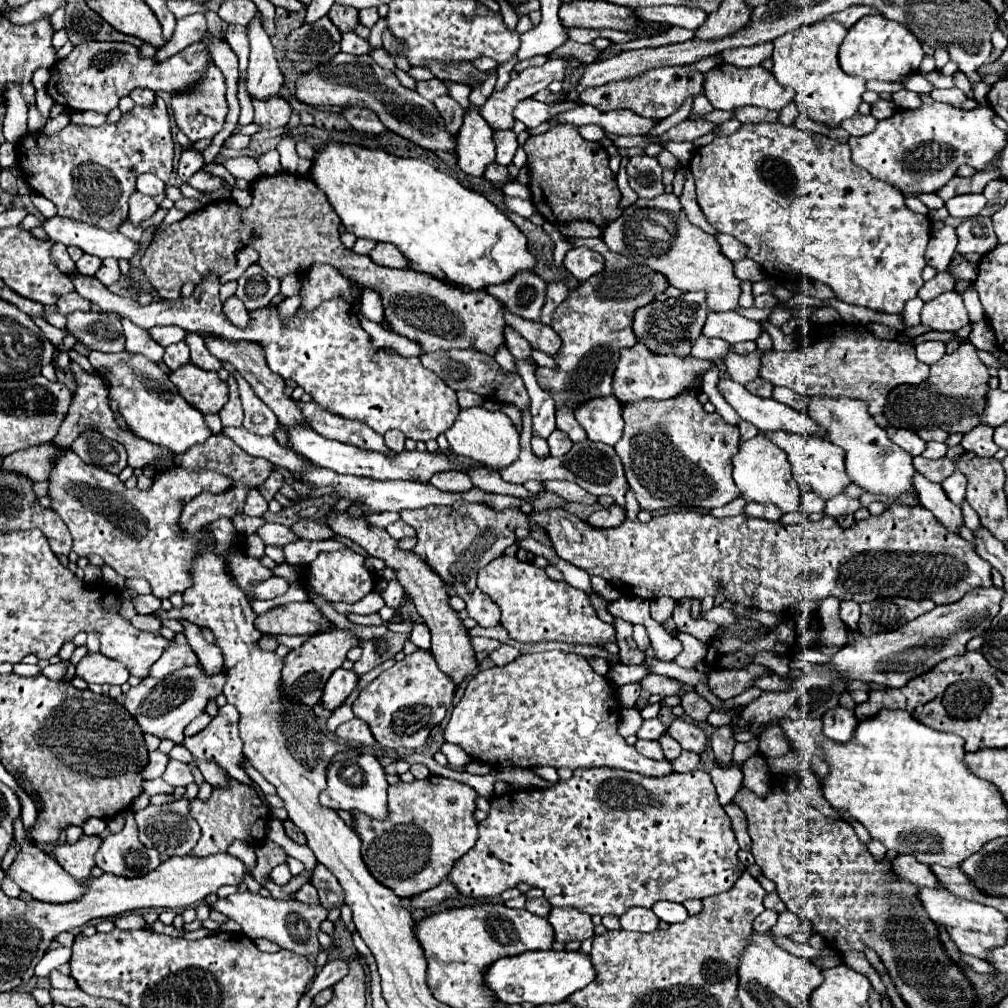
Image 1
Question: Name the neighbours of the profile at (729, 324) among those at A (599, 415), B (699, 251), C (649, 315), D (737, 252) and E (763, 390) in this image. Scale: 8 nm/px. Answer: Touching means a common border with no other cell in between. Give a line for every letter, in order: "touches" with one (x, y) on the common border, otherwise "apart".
A: apart
B: touches (722, 311)
C: touches (704, 322)
D: apart
E: apart

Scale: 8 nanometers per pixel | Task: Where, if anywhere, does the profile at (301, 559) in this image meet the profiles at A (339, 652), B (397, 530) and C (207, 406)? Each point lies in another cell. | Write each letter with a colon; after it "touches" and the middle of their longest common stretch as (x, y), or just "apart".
A: apart
B: apart
C: apart

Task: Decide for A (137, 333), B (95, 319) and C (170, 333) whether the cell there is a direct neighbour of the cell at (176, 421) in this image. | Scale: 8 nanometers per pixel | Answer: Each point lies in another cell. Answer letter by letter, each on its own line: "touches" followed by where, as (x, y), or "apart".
A: touches (143, 355)
B: touches (106, 351)
C: apart

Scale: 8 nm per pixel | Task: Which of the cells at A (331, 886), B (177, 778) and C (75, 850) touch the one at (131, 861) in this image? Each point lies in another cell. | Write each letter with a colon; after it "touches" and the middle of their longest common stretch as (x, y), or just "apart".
A: apart
B: apart
C: touches (96, 853)

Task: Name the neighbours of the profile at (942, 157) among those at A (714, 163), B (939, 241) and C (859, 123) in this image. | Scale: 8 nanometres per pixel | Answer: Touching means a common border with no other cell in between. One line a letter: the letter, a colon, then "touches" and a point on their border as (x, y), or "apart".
A: touches (871, 174)
B: apart
C: touches (868, 133)

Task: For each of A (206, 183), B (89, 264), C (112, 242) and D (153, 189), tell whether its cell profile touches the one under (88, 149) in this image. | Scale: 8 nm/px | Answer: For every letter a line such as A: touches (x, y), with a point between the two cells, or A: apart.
A: apart
B: apart
C: touches (87, 223)
D: touches (149, 173)

